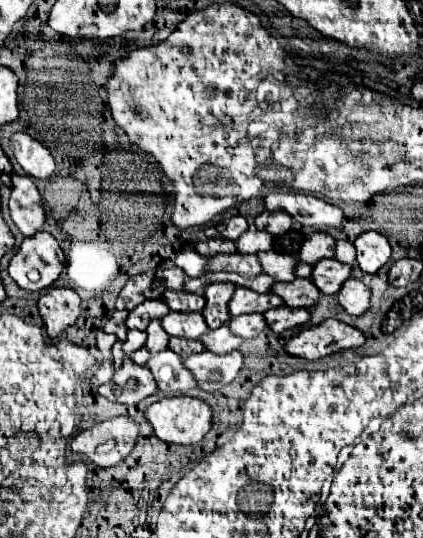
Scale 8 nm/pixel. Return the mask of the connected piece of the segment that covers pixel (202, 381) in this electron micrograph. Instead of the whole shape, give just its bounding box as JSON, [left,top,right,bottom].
[186,351,244,391]

